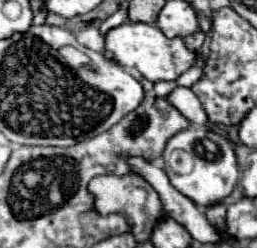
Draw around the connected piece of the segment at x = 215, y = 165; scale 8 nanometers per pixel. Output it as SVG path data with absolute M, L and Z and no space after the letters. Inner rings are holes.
M195 127L195 129L183 129L179 133L175 133L169 141L167 147L163 151L163 159L165 159L165 173L169 177L169 181L173 183L173 187L177 191L181 191L185 197L189 197L195 205L213 205L217 201L223 201L227 195L233 193L233 189L239 183L239 167L237 167L237 155L233 151L233 145L227 137L207 129L207 127ZM173 149L183 149L189 151L195 167L191 173L179 174L173 173L169 165L169 153Z

